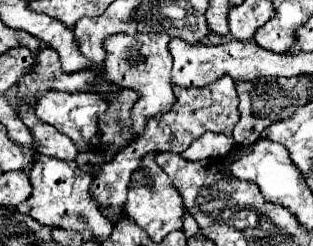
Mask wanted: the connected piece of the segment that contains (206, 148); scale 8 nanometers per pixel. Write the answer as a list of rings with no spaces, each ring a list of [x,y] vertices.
[[[208,132],[208,134],[202,134],[200,138],[195,140],[181,153],[181,156],[190,161],[206,160],[206,158],[224,158],[224,154],[228,154],[228,150],[232,150],[234,144],[236,142],[230,136]]]

